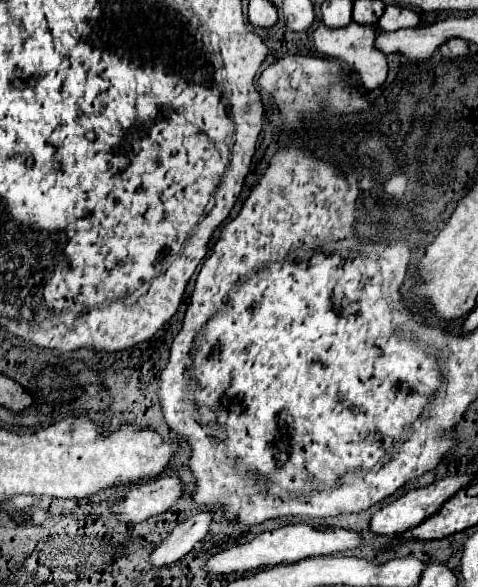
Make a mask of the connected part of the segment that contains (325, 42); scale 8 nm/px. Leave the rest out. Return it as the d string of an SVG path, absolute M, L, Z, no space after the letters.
M351 22L349 26L343 26L343 28L327 28L321 24L313 32L313 44L315 44L315 50L321 52L323 56L347 64L359 76L359 84L365 90L379 88L387 78L387 70L389 70L387 56L381 50L377 50L377 46L375 46L375 28L373 26Z

